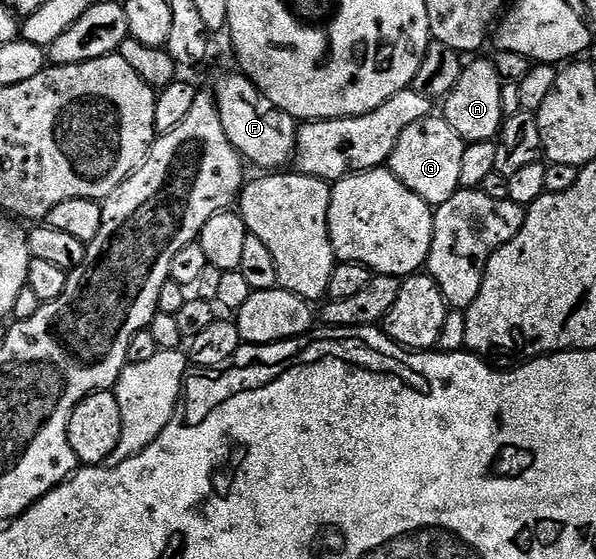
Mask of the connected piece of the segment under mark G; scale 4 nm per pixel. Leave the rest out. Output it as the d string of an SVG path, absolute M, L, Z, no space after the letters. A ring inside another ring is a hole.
M431 116L404 128L400 140L396 140L396 148L392 148L392 156L388 168L420 200L424 200L431 208L443 206L460 189L460 164L464 157L463 142L456 132L446 123L445 117Z

